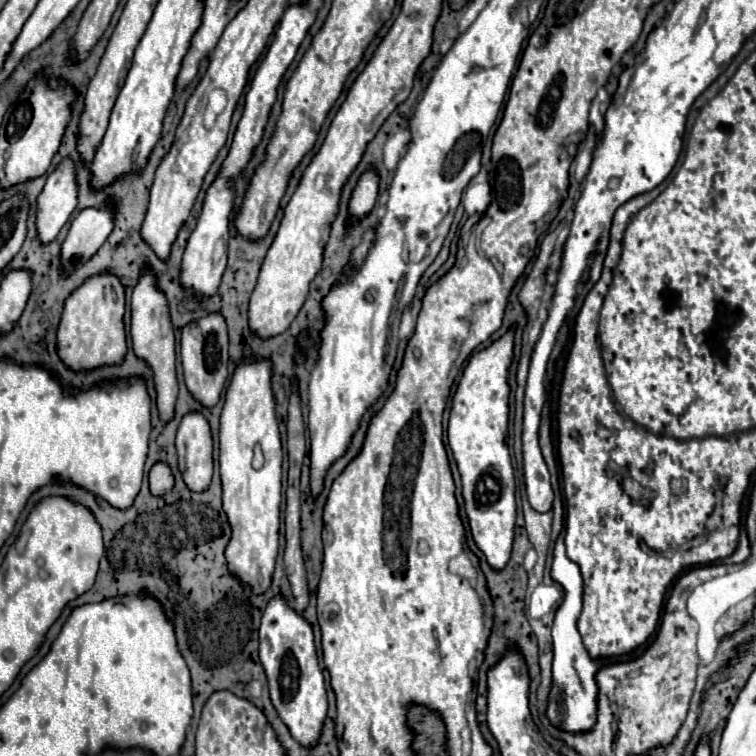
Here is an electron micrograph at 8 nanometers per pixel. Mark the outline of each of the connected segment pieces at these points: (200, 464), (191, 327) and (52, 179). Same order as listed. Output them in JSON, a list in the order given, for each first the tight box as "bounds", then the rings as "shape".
[{"bounds":[176,412,212,492],"shape":[[[188,412],[176,434],[178,468],[190,490],[202,492],[212,478],[212,430],[202,412]]]},{"bounds":[182,312,228,406],"shape":[[[220,312],[206,314],[182,328],[182,366],[188,390],[204,406],[214,406],[220,400],[220,392],[228,378],[228,328]]]},{"bounds":[38,156,78,244],"shape":[[[68,156],[48,176],[44,192],[38,196],[38,238],[48,244],[68,222],[78,204],[78,174],[76,162]]]}]

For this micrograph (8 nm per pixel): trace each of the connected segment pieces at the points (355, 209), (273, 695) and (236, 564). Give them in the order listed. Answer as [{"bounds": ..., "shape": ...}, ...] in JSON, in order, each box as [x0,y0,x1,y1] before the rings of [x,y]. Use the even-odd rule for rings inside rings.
[{"bounds":[348,170,378,220],"shape":[[[368,170],[366,174],[360,176],[360,182],[352,194],[350,208],[348,208],[350,218],[352,220],[364,218],[372,210],[376,194],[378,194],[378,174],[374,170]]]},{"bounds":[260,594,328,746],"shape":[[[276,594],[262,616],[260,626],[260,662],[268,676],[270,700],[278,710],[284,724],[290,728],[292,736],[306,744],[314,746],[318,742],[328,700],[326,700],[326,684],[324,674],[318,664],[314,632],[310,622],[296,612],[282,594]]]},{"bounds":[220,358,282,594],"shape":[[[268,358],[256,362],[240,362],[232,374],[220,416],[220,476],[222,476],[222,506],[232,528],[232,538],[226,548],[228,566],[240,580],[244,580],[252,588],[254,594],[262,594],[270,586],[274,560],[278,554],[278,528],[280,528],[280,502],[282,502],[282,438],[276,420],[276,404],[272,392],[272,362]],[[256,442],[260,442],[264,452],[264,466],[260,470],[252,468]]]}]

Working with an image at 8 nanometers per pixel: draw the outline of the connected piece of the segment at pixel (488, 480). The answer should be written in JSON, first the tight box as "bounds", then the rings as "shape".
{"bounds":[448,332,516,568],"shape":[[[506,332],[488,348],[476,352],[458,382],[448,418],[448,444],[462,478],[462,498],[476,546],[484,552],[490,568],[506,568],[516,526],[516,482],[506,444],[508,432],[508,366],[512,362],[514,334]]]}

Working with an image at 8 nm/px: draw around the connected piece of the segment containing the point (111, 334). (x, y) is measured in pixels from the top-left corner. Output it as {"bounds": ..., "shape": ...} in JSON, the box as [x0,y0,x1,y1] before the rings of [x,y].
{"bounds":[58,270,126,370],"shape":[[[104,270],[88,276],[64,304],[60,328],[58,328],[58,354],[72,370],[92,370],[102,364],[118,364],[126,354],[126,330],[124,330],[124,284],[122,280]]]}

